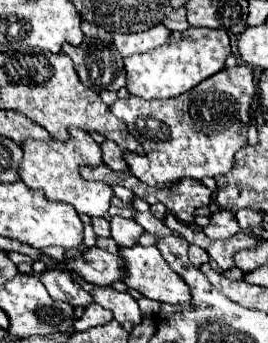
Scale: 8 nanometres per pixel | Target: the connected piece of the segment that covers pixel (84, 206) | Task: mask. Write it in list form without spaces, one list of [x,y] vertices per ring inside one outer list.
[[[69,128],[69,140],[25,140],[23,148],[23,160],[17,168],[19,178],[29,188],[43,188],[45,196],[55,202],[67,202],[71,204],[79,214],[87,216],[105,216],[113,198],[113,190],[107,184],[101,182],[89,182],[79,174],[81,166],[99,166],[101,160],[101,148],[99,144],[81,128]]]

